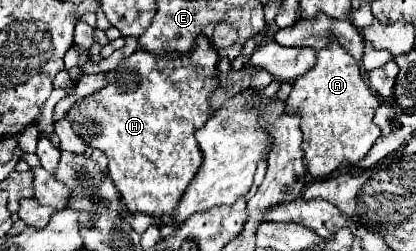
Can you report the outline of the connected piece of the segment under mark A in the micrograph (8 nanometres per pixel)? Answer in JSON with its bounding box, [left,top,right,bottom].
[286,37,380,179]

